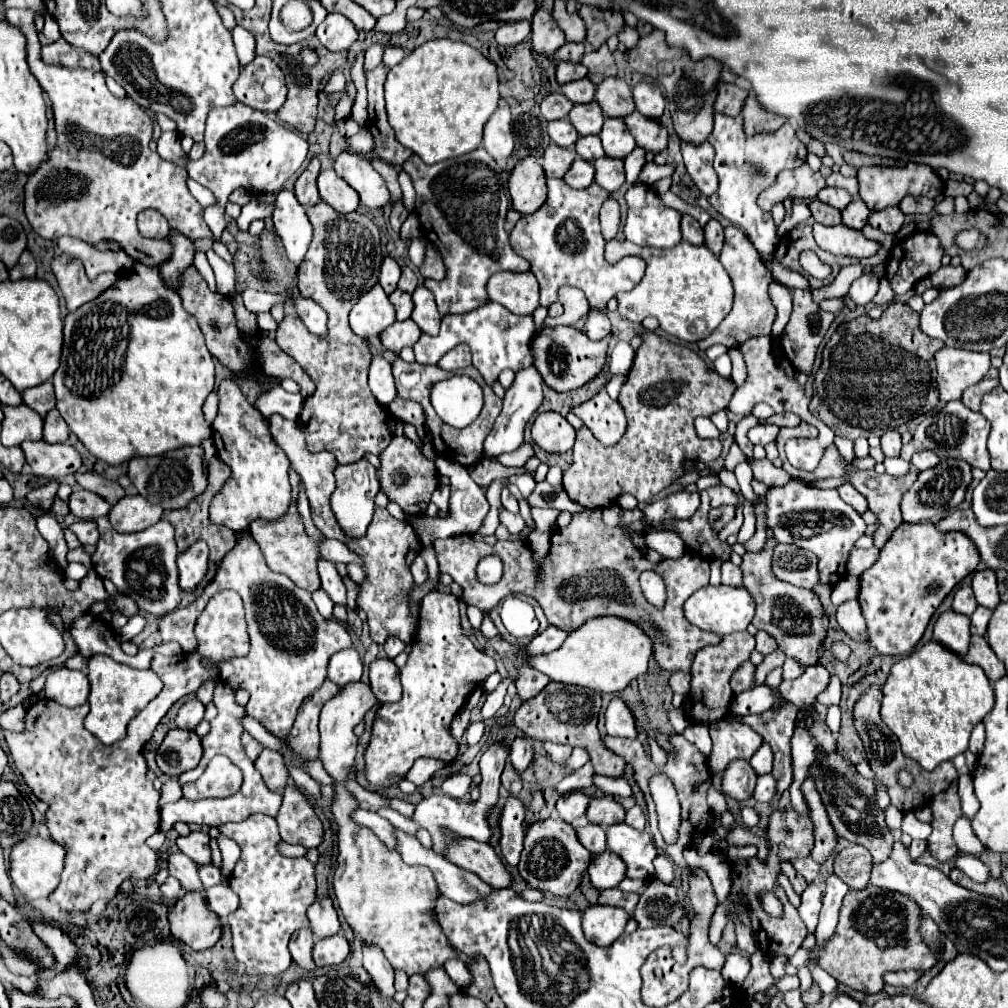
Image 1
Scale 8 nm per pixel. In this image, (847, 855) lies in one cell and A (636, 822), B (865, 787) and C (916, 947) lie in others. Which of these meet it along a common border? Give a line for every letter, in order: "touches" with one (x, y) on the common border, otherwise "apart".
A: apart
B: touches (864, 848)
C: touches (859, 889)

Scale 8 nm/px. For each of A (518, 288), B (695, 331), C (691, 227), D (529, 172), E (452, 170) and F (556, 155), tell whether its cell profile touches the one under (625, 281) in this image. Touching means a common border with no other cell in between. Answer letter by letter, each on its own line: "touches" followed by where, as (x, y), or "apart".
A: touches (538, 284)
B: touches (619, 260)
C: apart
D: touches (544, 201)
E: touches (518, 254)
F: touches (555, 177)

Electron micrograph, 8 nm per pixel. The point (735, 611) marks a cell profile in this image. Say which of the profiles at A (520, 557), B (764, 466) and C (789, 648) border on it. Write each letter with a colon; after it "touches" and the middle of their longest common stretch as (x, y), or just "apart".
A: touches (691, 622)
B: apart
C: touches (754, 601)

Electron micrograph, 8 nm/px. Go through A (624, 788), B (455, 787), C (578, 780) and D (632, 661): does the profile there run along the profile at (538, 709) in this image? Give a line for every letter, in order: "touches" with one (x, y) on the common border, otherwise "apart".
A: touches (608, 777)
B: apart
C: touches (593, 766)
D: touches (577, 685)

